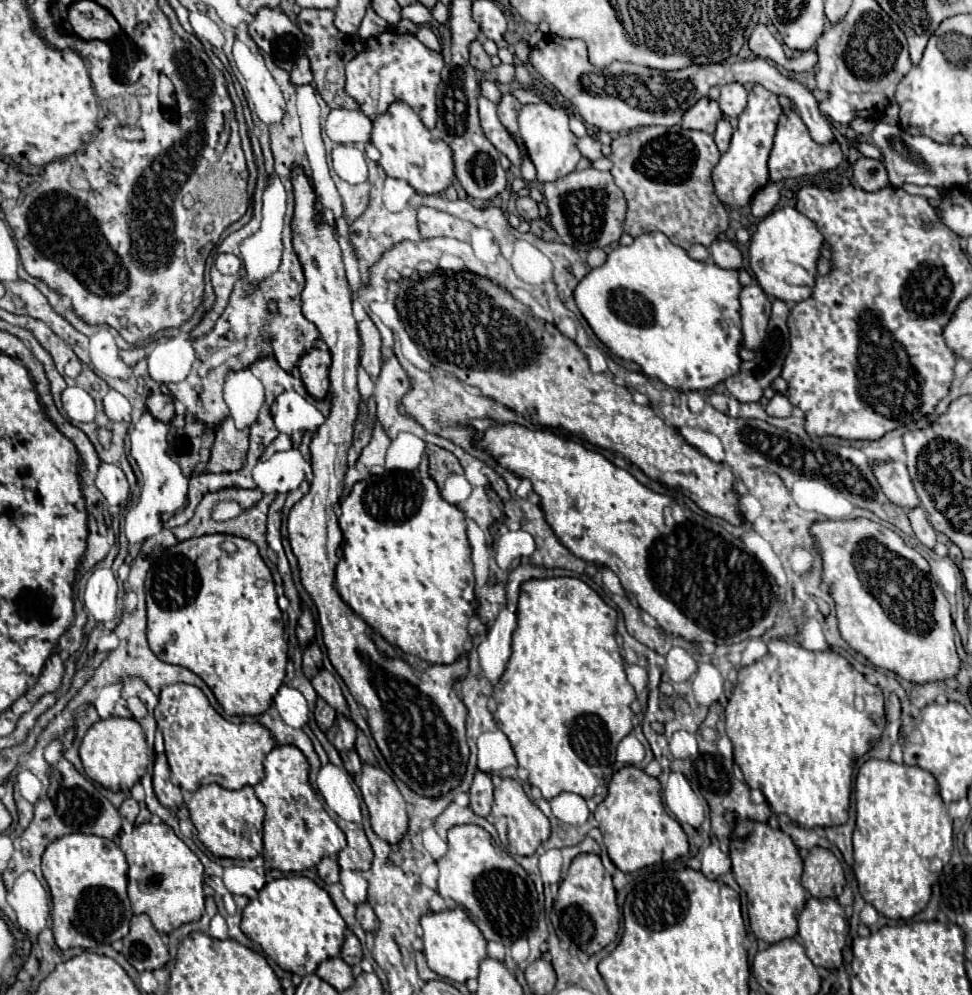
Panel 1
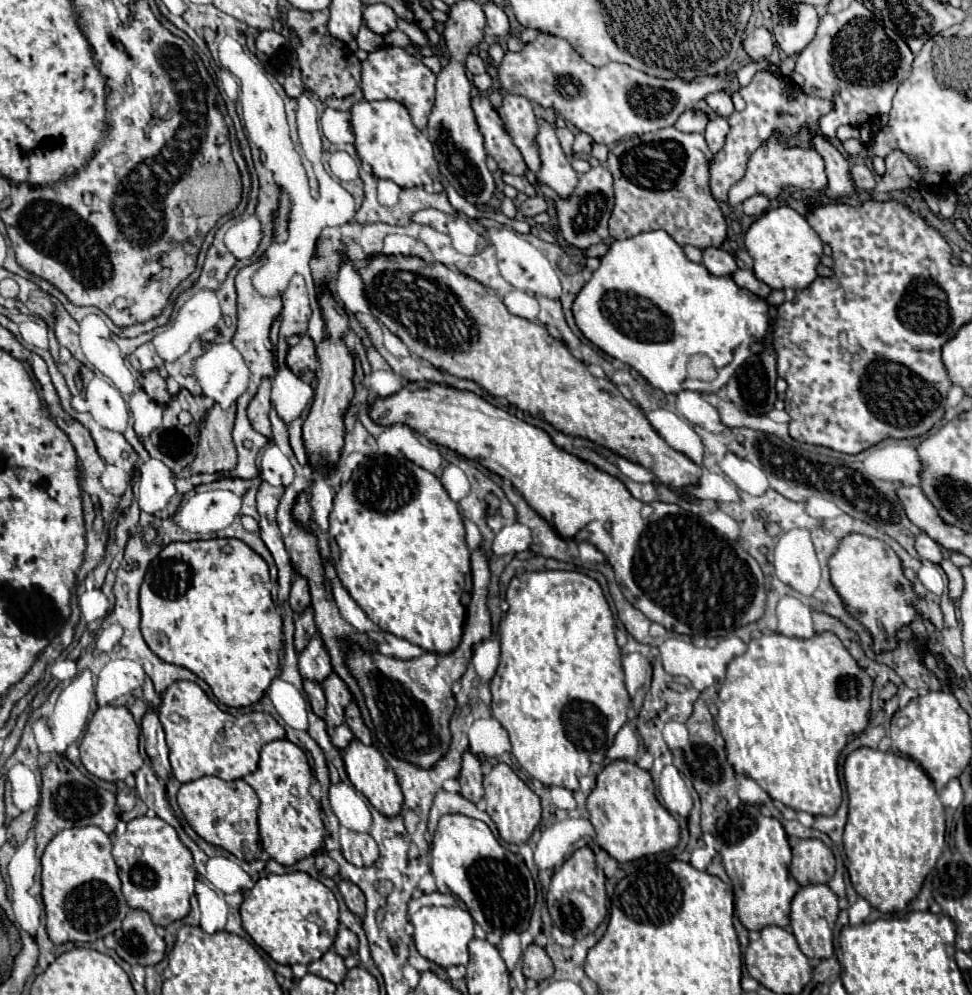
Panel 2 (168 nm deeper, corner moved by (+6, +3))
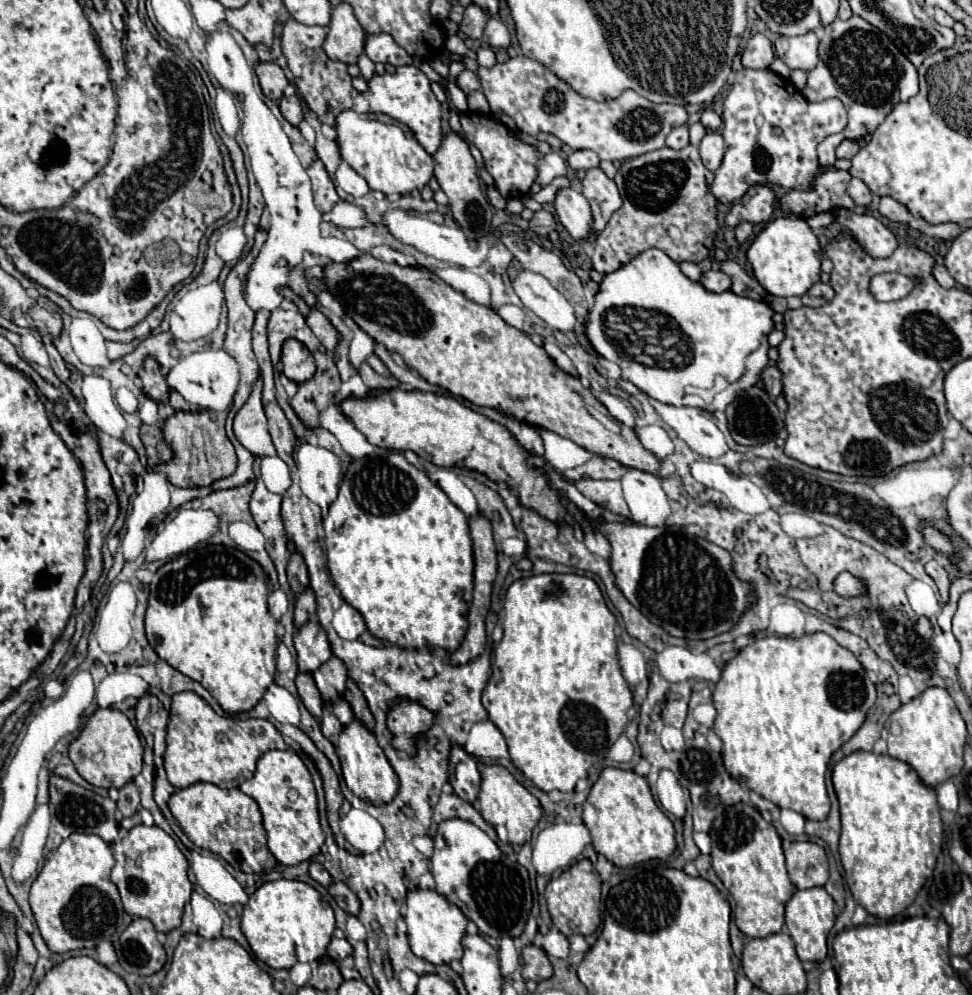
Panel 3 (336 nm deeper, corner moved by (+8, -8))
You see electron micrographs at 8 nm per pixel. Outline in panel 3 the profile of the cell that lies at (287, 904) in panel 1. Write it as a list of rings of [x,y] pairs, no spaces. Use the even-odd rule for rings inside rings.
[[[279,879],[259,887],[245,903],[241,917],[243,935],[251,951],[273,969],[291,969],[295,963],[313,963],[327,953],[327,943],[335,931],[335,917],[321,893],[303,881]]]

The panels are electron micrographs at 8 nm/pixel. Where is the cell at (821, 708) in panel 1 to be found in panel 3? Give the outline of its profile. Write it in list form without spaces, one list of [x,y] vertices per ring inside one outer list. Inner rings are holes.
[[[813,633],[813,635],[803,635],[799,639],[779,639],[779,637],[759,637],[755,643],[747,645],[745,649],[741,649],[723,669],[719,683],[715,685],[713,691],[713,705],[717,709],[717,717],[715,717],[715,727],[713,731],[721,737],[723,741],[723,763],[729,771],[729,775],[733,779],[741,777],[747,787],[755,793],[759,793],[761,797],[765,797],[767,801],[773,801],[777,807],[781,809],[793,809],[797,813],[801,813],[805,819],[811,821],[823,821],[829,815],[829,797],[827,797],[827,787],[825,787],[825,773],[827,773],[827,765],[831,755],[845,743],[849,741],[855,731],[863,725],[867,711],[873,707],[875,703],[875,685],[869,681],[869,677],[865,675],[865,669],[861,667],[861,663],[853,657],[851,651],[847,651],[845,647],[841,647],[833,637],[829,637],[827,633]]]

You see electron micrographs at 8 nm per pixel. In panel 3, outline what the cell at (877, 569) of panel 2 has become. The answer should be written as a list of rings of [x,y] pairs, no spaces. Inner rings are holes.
[[[843,571],[843,573],[837,575],[837,579],[833,583],[833,589],[835,589],[837,595],[841,595],[845,599],[867,595],[867,585],[859,577],[851,575],[849,571]]]

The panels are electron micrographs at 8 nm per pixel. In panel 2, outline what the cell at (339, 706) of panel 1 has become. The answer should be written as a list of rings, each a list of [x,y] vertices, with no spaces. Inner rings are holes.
[[[315,634],[305,646],[305,650],[299,654],[299,672],[305,680],[317,680],[317,682],[329,676],[331,672],[329,652],[319,634]]]

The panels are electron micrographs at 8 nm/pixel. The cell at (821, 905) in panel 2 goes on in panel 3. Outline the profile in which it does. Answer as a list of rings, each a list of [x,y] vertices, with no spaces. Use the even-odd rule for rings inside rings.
[[[823,887],[797,891],[787,903],[785,925],[789,929],[789,935],[797,949],[797,957],[801,961],[821,963],[827,957],[827,931],[831,931],[833,923],[835,923],[835,903]]]

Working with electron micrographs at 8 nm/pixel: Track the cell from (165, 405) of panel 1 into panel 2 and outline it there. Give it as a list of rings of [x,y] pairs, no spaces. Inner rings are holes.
[[[149,370],[143,374],[143,390],[147,392],[147,396],[151,400],[157,400],[159,404],[167,404],[171,400],[171,396],[167,392],[167,382],[159,374],[159,370]]]

